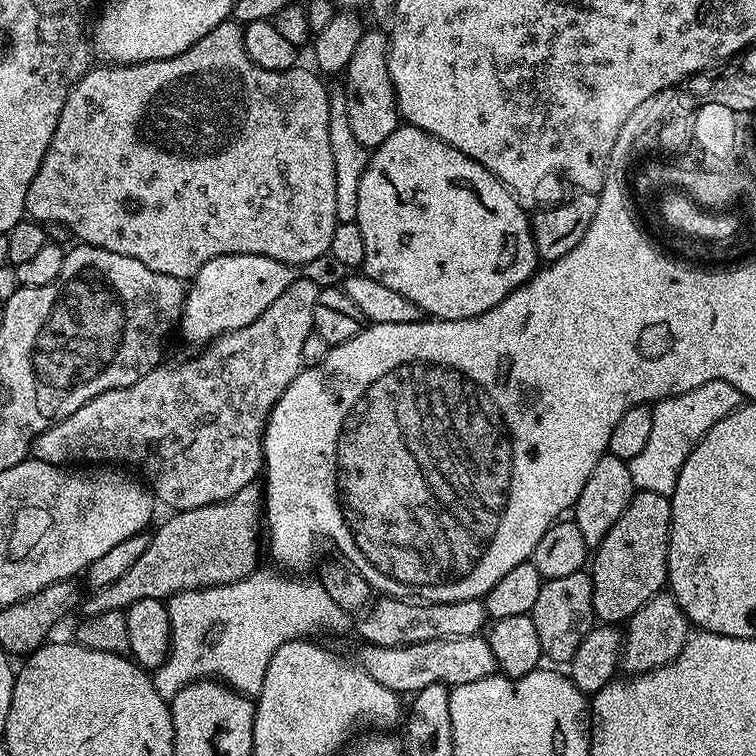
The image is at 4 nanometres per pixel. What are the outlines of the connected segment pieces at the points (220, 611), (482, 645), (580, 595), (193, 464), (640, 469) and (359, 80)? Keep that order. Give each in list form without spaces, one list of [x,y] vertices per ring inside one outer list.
[[[257,570],[240,581],[214,585],[210,588],[190,589],[178,592],[166,600],[170,614],[170,650],[162,667],[151,673],[154,686],[163,700],[169,702],[186,685],[195,680],[215,680],[227,684],[243,696],[255,698],[262,690],[262,678],[266,678],[266,666],[274,658],[274,650],[291,640],[311,637],[311,632],[344,632],[348,628],[349,613],[336,605],[334,598],[326,594],[319,579],[291,580],[276,572]]]
[[[484,634],[434,638],[430,642],[414,642],[406,646],[368,644],[361,650],[358,660],[376,682],[382,682],[382,686],[397,694],[415,694],[431,684],[455,686],[478,682],[498,672],[494,650],[490,650],[490,642]]]
[[[581,570],[574,574],[566,574],[566,578],[544,580],[538,590],[538,602],[534,602],[530,615],[538,629],[541,653],[547,659],[549,656],[552,660],[570,662],[574,658],[574,650],[582,646],[582,638],[590,634],[596,620],[591,575]]]
[[[298,278],[282,294],[278,294],[278,298],[274,298],[274,302],[270,302],[270,306],[266,306],[266,310],[258,314],[258,318],[254,318],[250,326],[242,326],[238,330],[217,336],[211,344],[197,351],[200,352],[197,356],[192,356],[189,360],[182,361],[181,364],[172,364],[169,368],[167,366],[155,368],[150,370],[150,374],[140,376],[138,382],[130,386],[106,390],[98,394],[98,398],[86,402],[86,406],[74,410],[70,418],[62,418],[62,422],[42,430],[42,434],[38,434],[38,438],[34,438],[32,443],[31,459],[62,465],[67,465],[69,462],[111,462],[116,466],[131,466],[152,489],[153,497],[163,507],[165,504],[168,510],[177,512],[194,510],[196,507],[210,506],[230,499],[238,490],[253,483],[261,475],[264,463],[264,427],[268,425],[268,415],[274,410],[278,398],[282,398],[286,386],[290,386],[290,382],[294,382],[294,378],[302,371],[302,346],[313,331],[314,302],[318,302],[320,289],[314,282]]]
[[[721,379],[703,383],[686,394],[657,401],[652,408],[654,421],[649,441],[642,453],[628,463],[633,487],[637,491],[671,497],[674,486],[677,485],[677,476],[686,458],[692,453],[693,446],[697,445],[718,421],[741,407],[743,402],[741,392]]]
[[[365,31],[354,46],[354,54],[346,69],[348,76],[348,117],[354,138],[369,150],[377,148],[394,130],[401,127],[402,117],[396,108],[396,91],[388,73],[388,36],[385,33]]]

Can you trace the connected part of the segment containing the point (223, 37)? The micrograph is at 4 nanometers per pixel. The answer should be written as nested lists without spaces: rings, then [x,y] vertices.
[[[231,18],[214,26],[206,38],[194,42],[190,50],[174,58],[96,67],[89,67],[86,75],[69,90],[62,114],[58,114],[58,126],[54,126],[42,166],[38,166],[38,174],[34,174],[34,182],[30,182],[26,190],[24,211],[31,219],[65,224],[77,236],[77,241],[110,250],[114,254],[138,258],[142,266],[150,266],[150,270],[158,274],[170,274],[185,282],[191,281],[206,262],[219,256],[258,254],[278,262],[303,266],[314,262],[314,258],[329,255],[330,238],[334,238],[338,223],[334,210],[334,154],[330,150],[332,101],[327,86],[311,67],[264,70],[252,61],[250,54],[246,54],[244,29]]]

